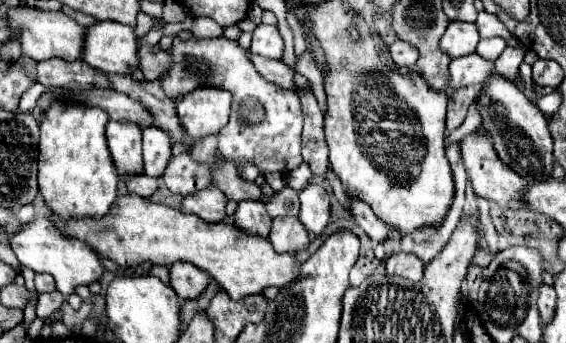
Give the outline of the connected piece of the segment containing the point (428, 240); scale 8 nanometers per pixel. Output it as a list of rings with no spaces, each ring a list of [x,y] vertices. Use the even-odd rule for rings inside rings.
[[[453,144],[453,146],[447,148],[447,160],[449,160],[451,170],[453,170],[455,194],[453,194],[453,202],[449,206],[449,212],[445,214],[445,220],[435,228],[429,226],[425,230],[423,228],[415,230],[413,234],[403,236],[403,240],[401,240],[401,250],[417,254],[423,262],[433,260],[443,250],[443,246],[449,242],[453,230],[459,224],[463,202],[465,202],[467,174],[465,174],[465,166],[461,162],[461,156],[459,156],[459,144]]]

